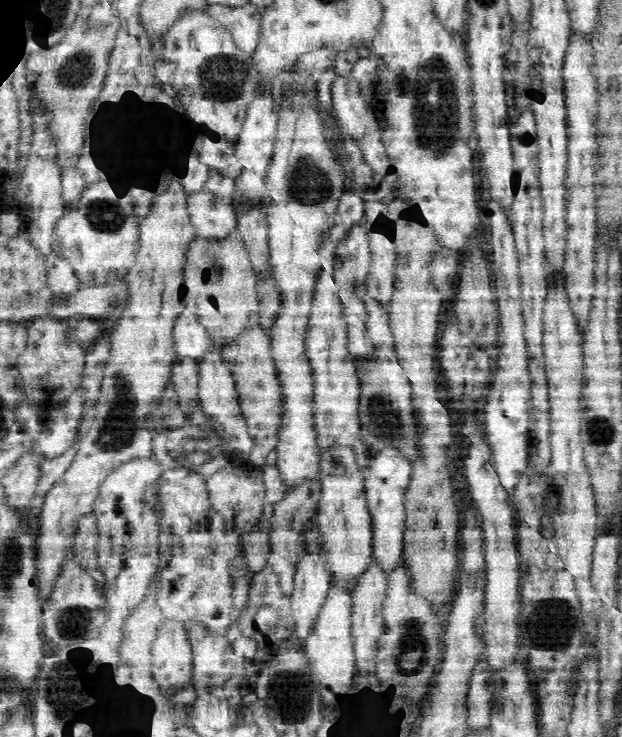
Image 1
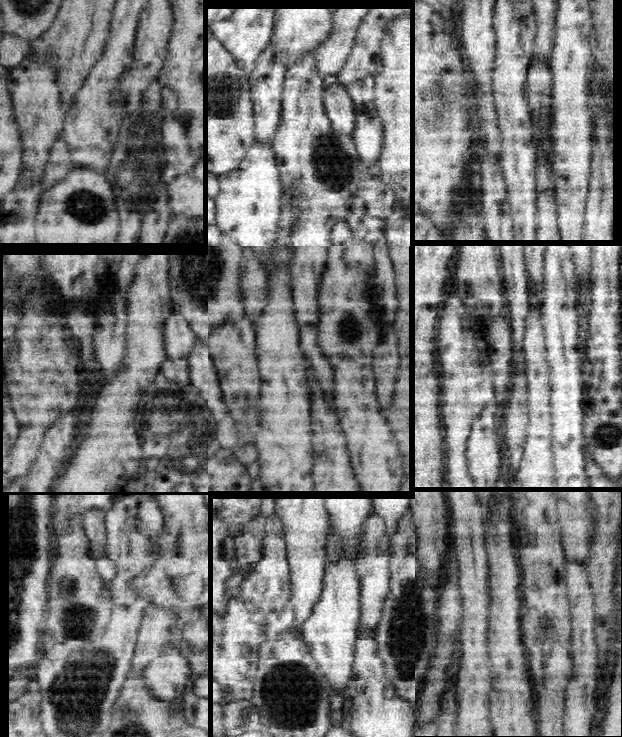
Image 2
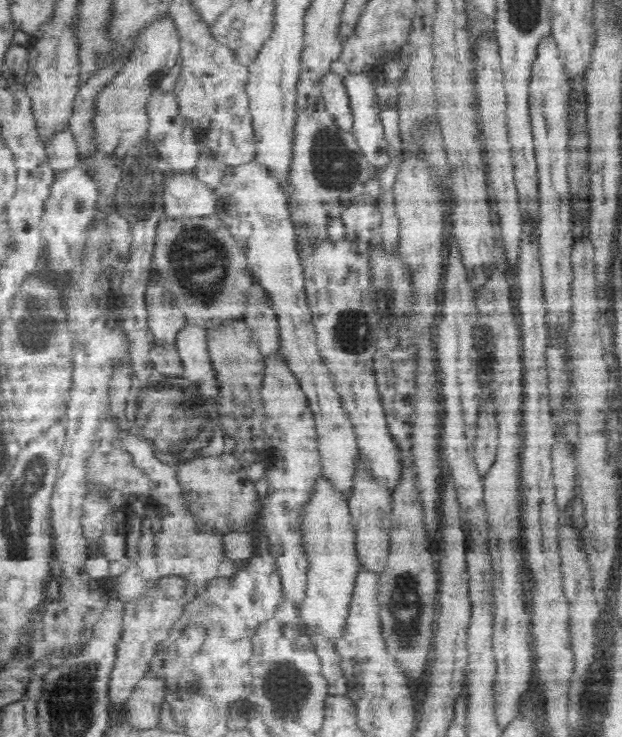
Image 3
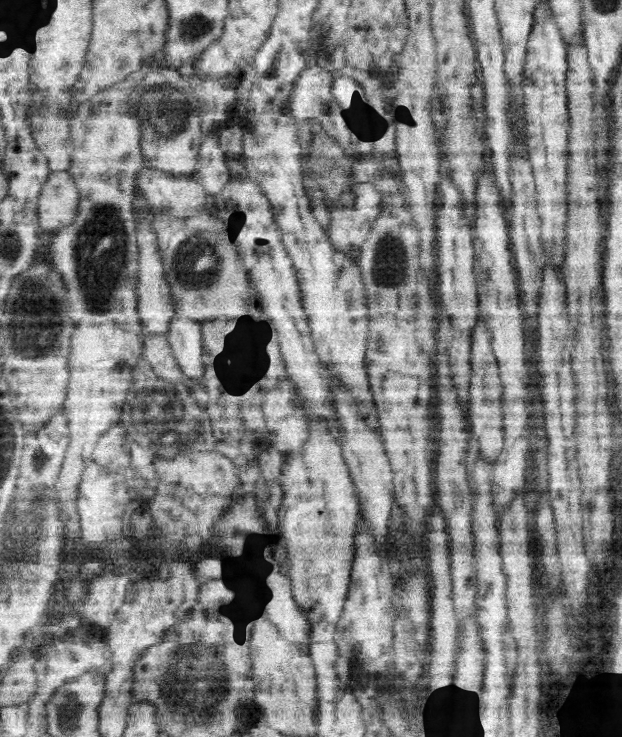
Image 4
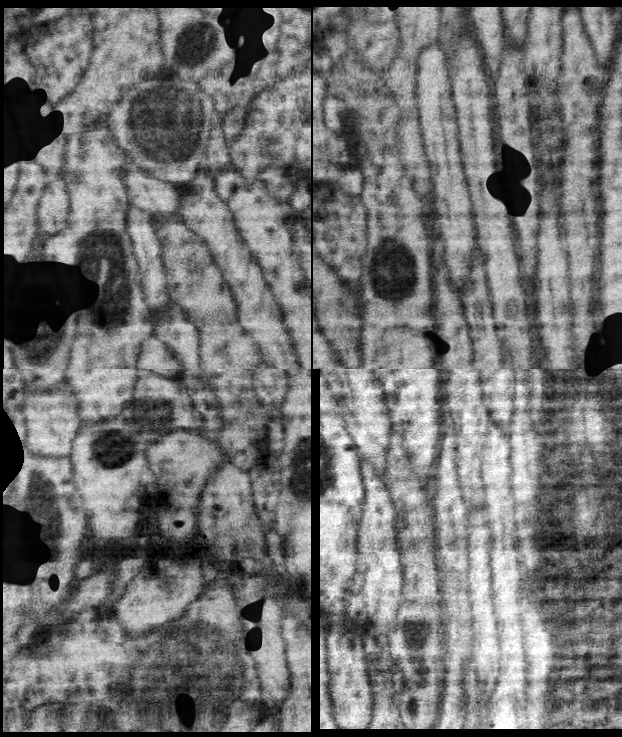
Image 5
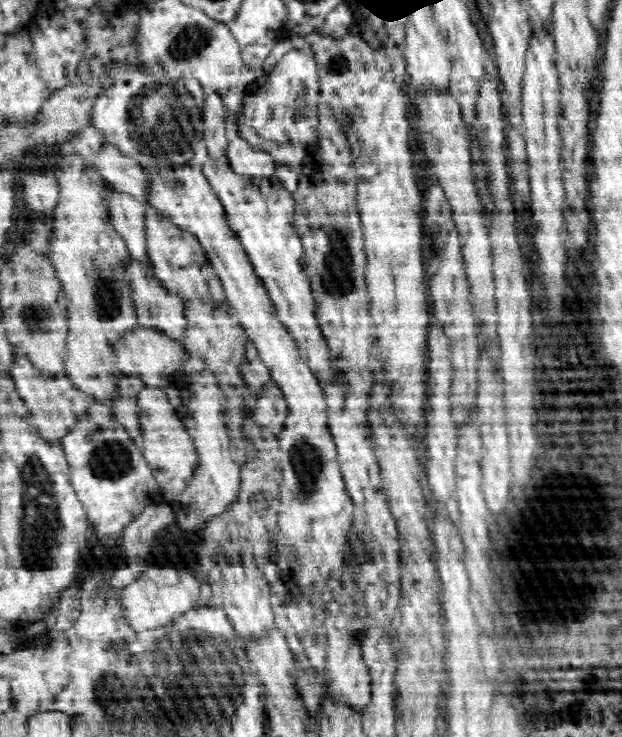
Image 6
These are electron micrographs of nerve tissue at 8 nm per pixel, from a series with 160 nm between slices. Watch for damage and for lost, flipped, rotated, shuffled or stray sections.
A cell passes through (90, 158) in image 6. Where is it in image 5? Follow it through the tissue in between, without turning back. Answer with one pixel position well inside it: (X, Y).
(153, 197)

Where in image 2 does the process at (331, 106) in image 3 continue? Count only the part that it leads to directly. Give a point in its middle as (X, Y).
(340, 106)

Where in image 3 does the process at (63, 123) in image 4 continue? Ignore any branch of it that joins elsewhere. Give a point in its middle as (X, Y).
(62, 152)

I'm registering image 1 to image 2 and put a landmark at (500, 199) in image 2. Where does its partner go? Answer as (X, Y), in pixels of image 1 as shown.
(503, 200)

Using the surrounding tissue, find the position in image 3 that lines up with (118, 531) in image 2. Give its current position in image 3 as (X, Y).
(109, 528)

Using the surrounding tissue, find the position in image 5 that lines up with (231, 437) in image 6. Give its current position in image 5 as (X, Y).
(233, 431)

